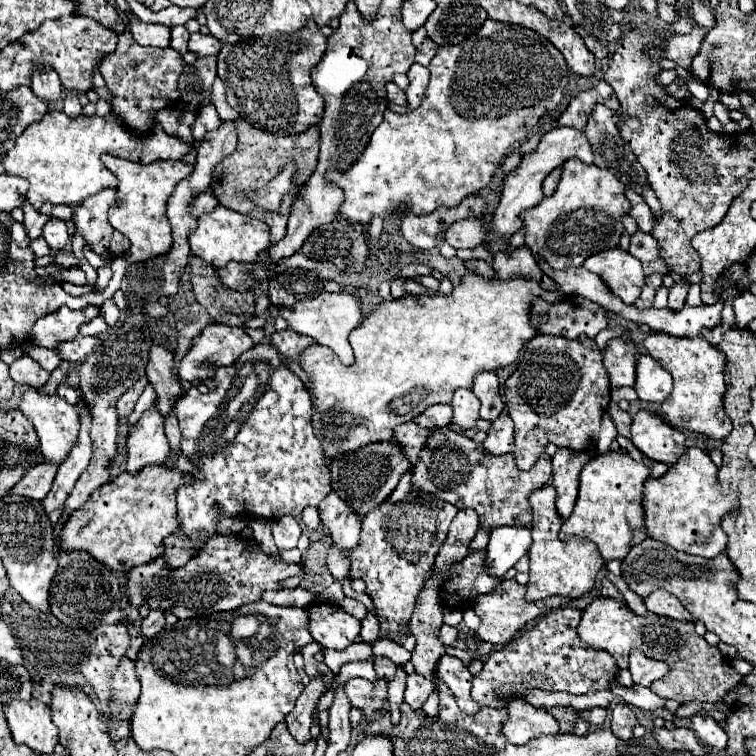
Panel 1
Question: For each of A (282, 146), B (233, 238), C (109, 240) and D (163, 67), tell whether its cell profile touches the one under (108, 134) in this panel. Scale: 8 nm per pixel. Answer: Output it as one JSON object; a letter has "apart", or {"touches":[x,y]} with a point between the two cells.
{"A":"apart","B":"apart","C":{"touches":[94,193]},"D":{"touches":[129,127]}}

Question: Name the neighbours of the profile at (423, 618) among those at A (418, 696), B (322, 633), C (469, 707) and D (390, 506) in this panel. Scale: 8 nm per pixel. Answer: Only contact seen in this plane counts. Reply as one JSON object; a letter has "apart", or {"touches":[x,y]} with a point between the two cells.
{"A":{"touches":[425,676]},"B":"apart","C":{"touches":[436,667]},"D":{"touches":[415,603]}}

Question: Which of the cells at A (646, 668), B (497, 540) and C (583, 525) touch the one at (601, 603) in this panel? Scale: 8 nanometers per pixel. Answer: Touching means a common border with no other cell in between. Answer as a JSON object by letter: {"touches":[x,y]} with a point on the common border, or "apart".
{"A":{"touches":[649,658]},"B":"apart","C":"apart"}

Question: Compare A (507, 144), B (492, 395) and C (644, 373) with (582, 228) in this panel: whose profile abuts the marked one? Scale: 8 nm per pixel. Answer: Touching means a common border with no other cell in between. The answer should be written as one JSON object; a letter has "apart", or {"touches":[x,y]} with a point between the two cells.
{"A":"apart","B":"apart","C":"apart"}

